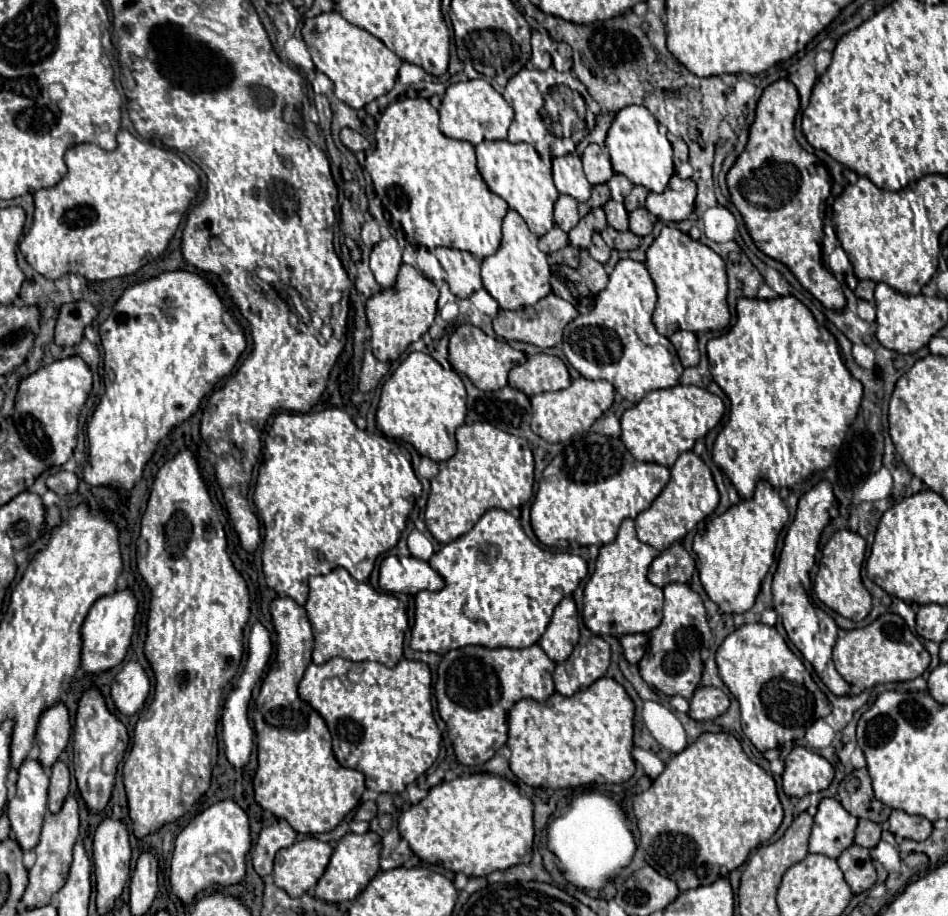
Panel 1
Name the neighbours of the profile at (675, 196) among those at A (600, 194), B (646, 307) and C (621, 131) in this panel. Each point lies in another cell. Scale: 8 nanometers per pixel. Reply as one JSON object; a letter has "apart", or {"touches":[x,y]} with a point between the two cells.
{"A":"apart","B":"apart","C":{"touches":[664,188]}}

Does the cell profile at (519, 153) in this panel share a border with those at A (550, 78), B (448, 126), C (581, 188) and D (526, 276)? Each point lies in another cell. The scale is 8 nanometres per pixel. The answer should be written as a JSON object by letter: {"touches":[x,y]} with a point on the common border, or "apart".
{"A":{"touches":[533,148]},"B":{"touches":[491,140]},"C":{"touches":[553,179]},"D":{"touches":[525,222]}}

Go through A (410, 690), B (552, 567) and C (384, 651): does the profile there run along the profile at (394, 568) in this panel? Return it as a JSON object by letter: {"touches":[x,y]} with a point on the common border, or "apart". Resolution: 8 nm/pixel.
{"A":"apart","B":{"touches":[439,576]},"C":{"touches":[390,592]}}

